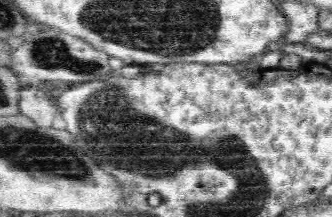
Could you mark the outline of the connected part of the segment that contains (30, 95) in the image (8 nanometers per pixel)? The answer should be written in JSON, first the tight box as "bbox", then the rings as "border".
{"bbox":[19,83,58,129],"border":[[[36,83],[20,87],[19,112],[28,116],[41,129],[53,128],[54,117],[58,114],[52,100],[36,88]]]}

